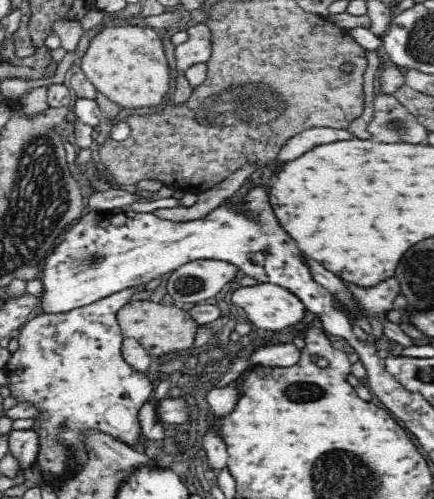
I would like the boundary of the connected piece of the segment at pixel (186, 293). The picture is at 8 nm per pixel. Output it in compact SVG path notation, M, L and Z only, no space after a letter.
M200 259L173 270L166 280L167 293L174 301L199 303L215 294L233 279L238 268L221 260Z

